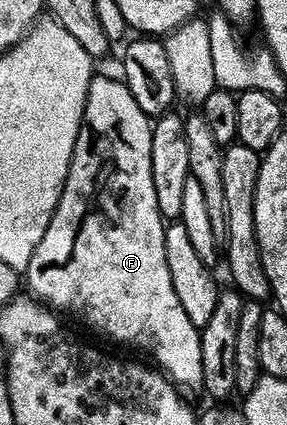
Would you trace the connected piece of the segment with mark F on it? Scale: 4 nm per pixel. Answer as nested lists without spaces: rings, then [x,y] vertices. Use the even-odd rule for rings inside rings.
[[[92,76],[65,187],[53,219],[49,219],[49,227],[45,227],[45,235],[41,235],[37,251],[33,251],[33,259],[29,259],[25,285],[52,310],[63,315],[76,313],[89,328],[104,333],[109,340],[148,353],[150,360],[176,387],[188,394],[198,394],[203,388],[201,331],[193,327],[181,308],[177,291],[173,291],[169,263],[165,263],[165,219],[159,214],[153,191],[152,124],[152,118],[137,107],[137,99],[133,99],[133,91],[129,91],[126,81]]]

